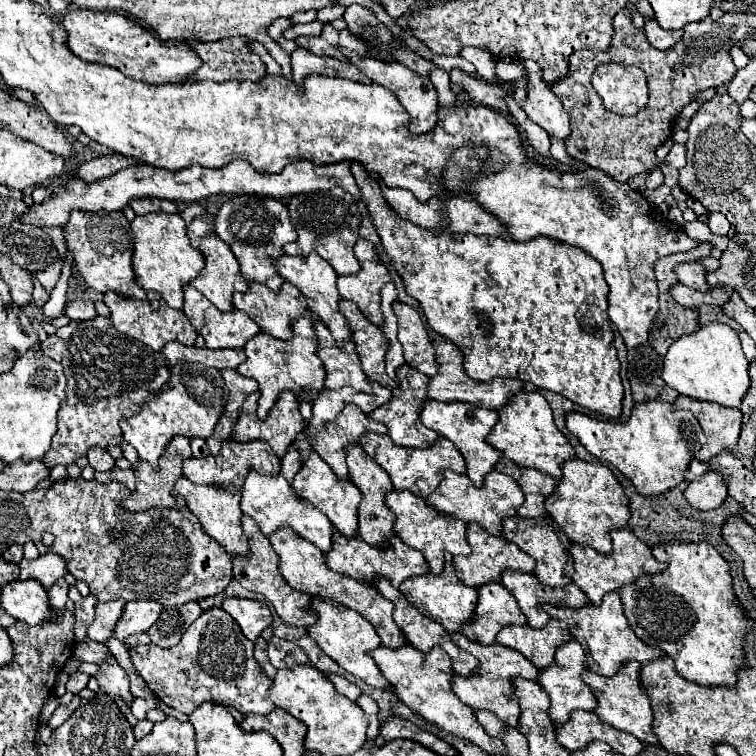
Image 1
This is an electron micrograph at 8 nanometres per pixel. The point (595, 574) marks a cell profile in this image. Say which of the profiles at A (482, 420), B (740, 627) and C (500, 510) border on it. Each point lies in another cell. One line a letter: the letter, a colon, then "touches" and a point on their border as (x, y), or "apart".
A: apart
B: touches (649, 574)
C: apart

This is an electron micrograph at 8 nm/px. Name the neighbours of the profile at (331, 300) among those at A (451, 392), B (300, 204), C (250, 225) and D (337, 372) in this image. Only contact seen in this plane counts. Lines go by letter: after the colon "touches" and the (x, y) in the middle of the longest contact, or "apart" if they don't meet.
A: apart
B: touches (319, 256)
C: touches (277, 270)
D: touches (331, 333)

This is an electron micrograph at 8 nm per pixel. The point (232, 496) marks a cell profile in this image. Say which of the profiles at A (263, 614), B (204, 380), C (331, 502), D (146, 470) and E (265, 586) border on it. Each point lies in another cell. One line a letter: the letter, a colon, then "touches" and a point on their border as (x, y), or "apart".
A: apart
B: apart
C: apart
D: touches (174, 486)
E: touches (247, 540)

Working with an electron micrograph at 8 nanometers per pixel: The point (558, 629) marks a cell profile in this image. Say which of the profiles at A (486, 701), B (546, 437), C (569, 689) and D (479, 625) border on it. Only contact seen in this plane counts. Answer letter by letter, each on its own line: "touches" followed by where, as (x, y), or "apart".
A: touches (519, 652)
B: apart
C: touches (554, 654)
D: touches (508, 626)

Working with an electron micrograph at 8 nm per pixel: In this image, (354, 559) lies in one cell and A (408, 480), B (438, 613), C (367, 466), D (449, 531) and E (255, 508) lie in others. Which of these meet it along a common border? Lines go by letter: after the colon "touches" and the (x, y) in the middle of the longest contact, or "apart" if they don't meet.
A: apart
B: touches (411, 576)
C: touches (374, 546)
D: touches (416, 549)
E: touches (331, 542)

